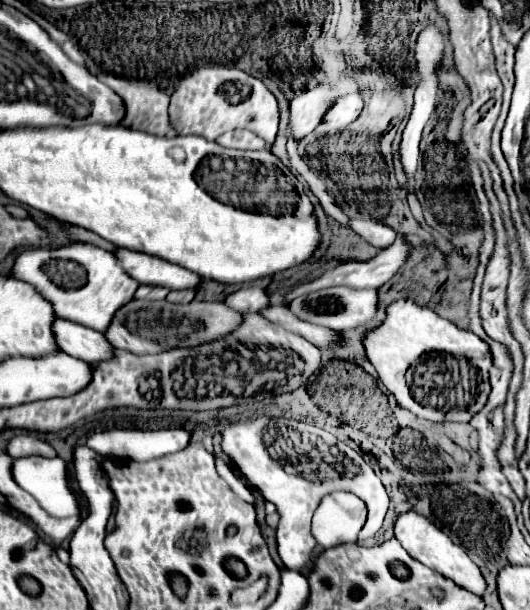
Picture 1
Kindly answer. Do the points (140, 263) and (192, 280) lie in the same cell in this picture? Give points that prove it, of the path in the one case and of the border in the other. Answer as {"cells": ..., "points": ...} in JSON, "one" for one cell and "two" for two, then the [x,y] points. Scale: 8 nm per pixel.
{"cells":"one","points":[[166,276]]}

